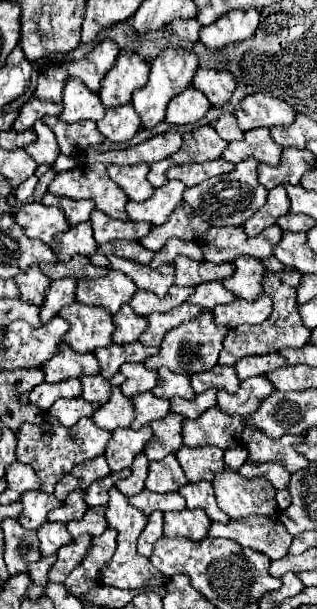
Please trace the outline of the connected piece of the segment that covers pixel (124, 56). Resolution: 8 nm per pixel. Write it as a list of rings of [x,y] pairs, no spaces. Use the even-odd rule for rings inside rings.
[[[119,50],[119,56],[103,78],[101,102],[105,108],[115,108],[131,102],[131,94],[147,84],[149,64],[133,50]]]

